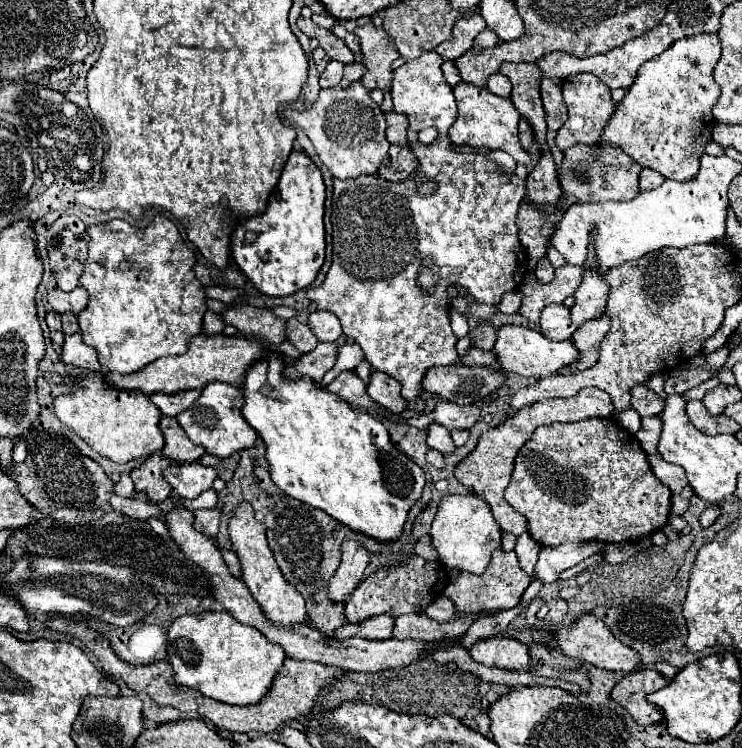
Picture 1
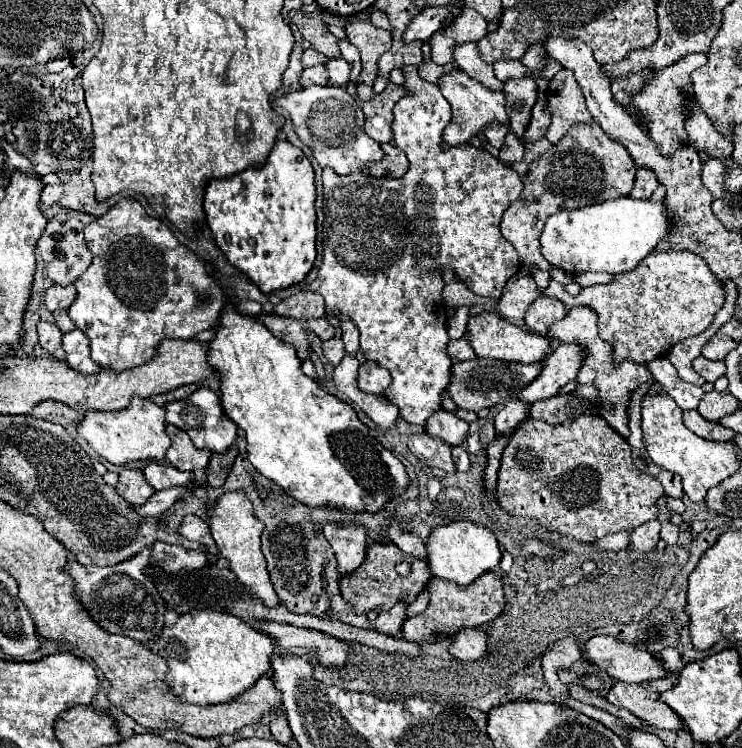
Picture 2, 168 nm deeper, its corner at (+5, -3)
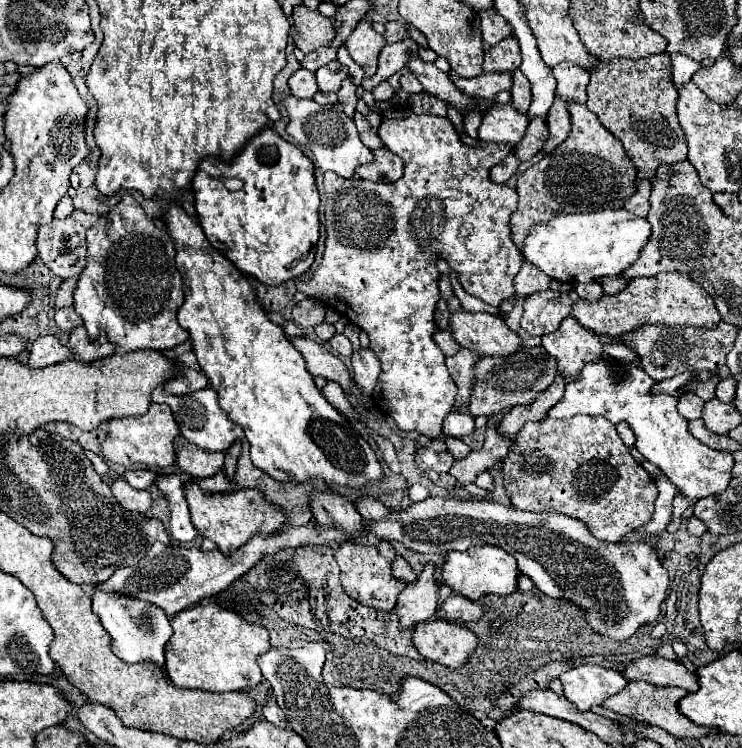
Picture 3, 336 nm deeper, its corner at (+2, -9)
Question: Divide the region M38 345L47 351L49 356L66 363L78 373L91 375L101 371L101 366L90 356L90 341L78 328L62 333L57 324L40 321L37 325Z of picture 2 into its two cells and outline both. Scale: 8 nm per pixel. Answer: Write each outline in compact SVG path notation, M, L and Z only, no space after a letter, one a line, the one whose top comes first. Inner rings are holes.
M40 321L37 325L38 345L47 351L49 356L59 360L66 360L66 354L62 347L62 335L57 324Z
M78 328L62 335L62 347L66 354L66 363L78 373L91 375L101 371L101 366L90 356L90 341Z

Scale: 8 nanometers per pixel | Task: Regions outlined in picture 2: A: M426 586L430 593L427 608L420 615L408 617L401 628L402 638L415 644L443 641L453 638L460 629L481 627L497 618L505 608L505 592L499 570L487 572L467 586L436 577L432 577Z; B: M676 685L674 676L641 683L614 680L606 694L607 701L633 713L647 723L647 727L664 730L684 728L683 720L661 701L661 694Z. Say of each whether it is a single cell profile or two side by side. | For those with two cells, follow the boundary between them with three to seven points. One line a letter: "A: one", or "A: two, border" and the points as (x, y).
A: one
B: one

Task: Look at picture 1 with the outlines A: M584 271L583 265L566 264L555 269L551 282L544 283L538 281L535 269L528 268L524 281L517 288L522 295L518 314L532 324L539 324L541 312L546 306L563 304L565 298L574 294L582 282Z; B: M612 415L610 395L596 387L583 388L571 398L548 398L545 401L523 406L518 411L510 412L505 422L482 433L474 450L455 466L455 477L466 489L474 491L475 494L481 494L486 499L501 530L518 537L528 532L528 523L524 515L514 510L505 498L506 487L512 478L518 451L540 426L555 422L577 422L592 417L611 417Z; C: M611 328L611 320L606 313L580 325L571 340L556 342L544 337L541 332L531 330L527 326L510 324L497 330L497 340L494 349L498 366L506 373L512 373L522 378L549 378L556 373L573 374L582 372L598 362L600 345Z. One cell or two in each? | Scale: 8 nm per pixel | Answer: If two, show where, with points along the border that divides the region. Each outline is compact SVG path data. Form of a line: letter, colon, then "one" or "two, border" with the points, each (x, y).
A: one
B: one
C: two, border (571, 339), (581, 357), (564, 366), (559, 372)

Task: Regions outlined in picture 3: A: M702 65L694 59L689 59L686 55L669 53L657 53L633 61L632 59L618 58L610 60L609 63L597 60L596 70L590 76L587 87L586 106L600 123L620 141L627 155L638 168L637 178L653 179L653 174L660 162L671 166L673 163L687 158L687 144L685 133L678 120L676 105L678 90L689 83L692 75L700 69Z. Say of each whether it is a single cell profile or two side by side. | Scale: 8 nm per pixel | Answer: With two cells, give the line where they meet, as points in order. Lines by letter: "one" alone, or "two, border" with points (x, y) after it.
A: two, border (669, 55), (672, 85), (677, 90)

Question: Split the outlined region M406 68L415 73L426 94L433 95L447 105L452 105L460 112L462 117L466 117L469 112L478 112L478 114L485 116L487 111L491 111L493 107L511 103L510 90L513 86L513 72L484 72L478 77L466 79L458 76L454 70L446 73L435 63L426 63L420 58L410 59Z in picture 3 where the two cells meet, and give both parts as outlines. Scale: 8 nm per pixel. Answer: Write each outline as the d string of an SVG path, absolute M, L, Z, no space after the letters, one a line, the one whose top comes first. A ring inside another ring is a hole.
M420 58L410 59L406 68L415 73L426 94L433 95L447 105L452 105L462 117L466 117L469 112L478 112L485 116L487 111L491 111L493 107L511 103L510 91L500 92L494 99L481 99L466 95L454 86L448 73L442 71L435 63L426 63Z
M454 70L448 72L448 75L457 89L481 99L494 99L498 93L510 91L513 86L513 72L484 72L469 79L458 76Z

